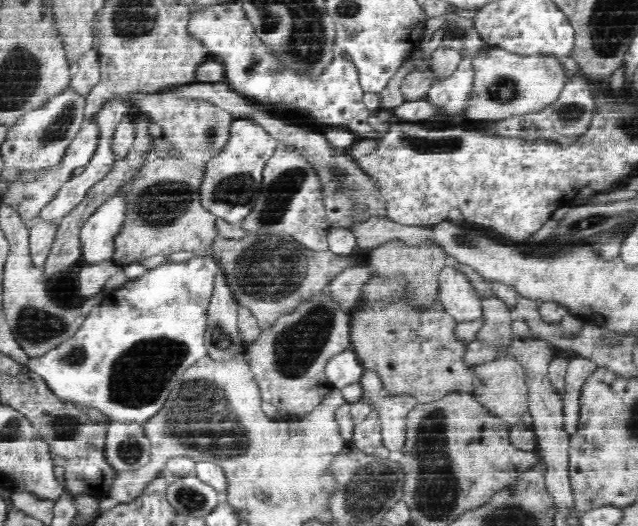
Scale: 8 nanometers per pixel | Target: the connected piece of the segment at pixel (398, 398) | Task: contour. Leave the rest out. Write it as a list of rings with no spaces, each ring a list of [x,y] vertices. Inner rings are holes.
[[[366,370],[359,380],[364,390],[363,399],[370,398],[379,411],[384,445],[394,453],[403,450],[407,438],[409,412],[419,402],[410,394],[392,394],[381,380],[380,374]]]

